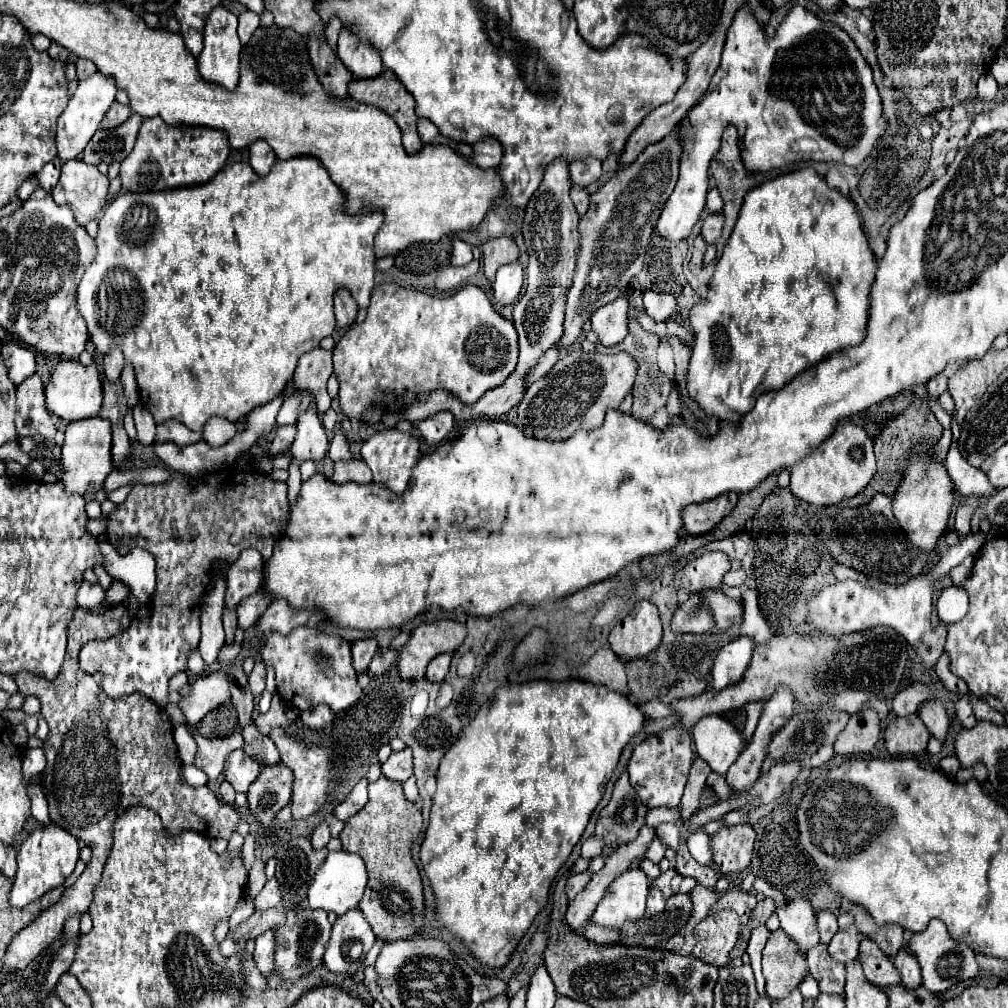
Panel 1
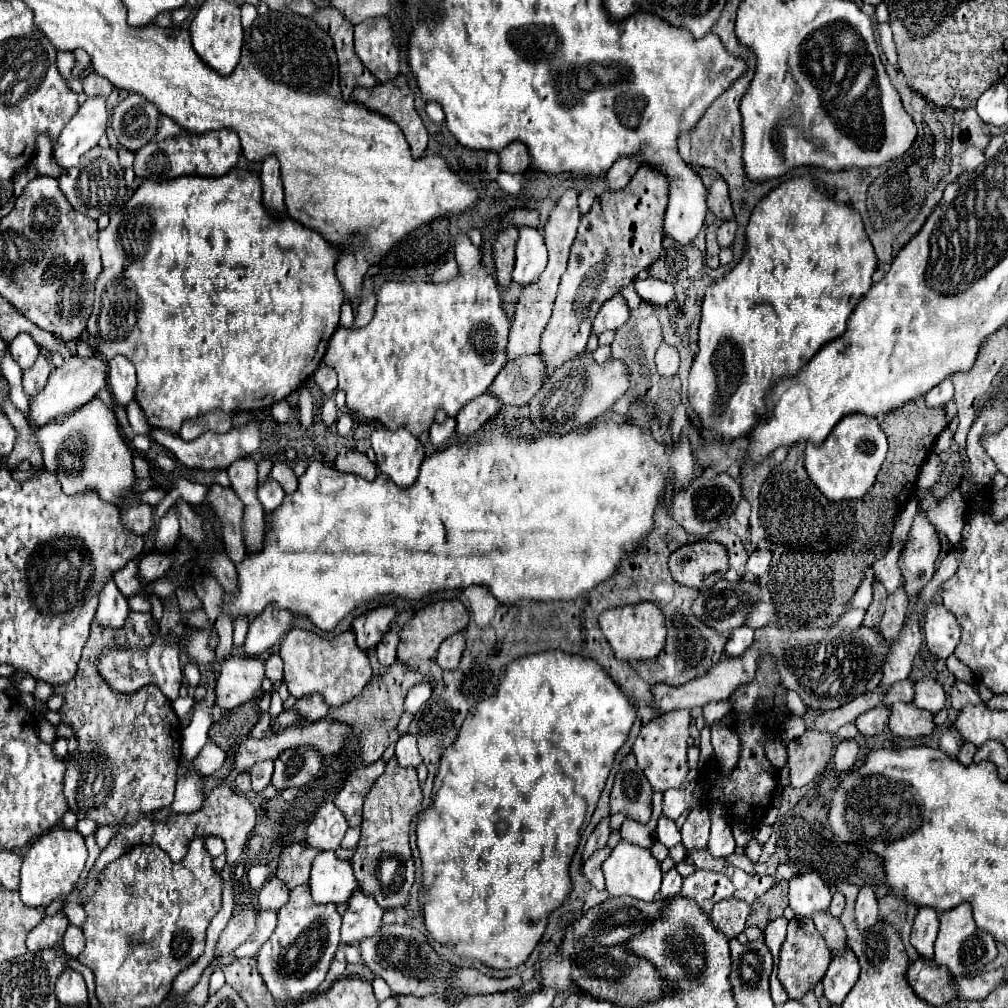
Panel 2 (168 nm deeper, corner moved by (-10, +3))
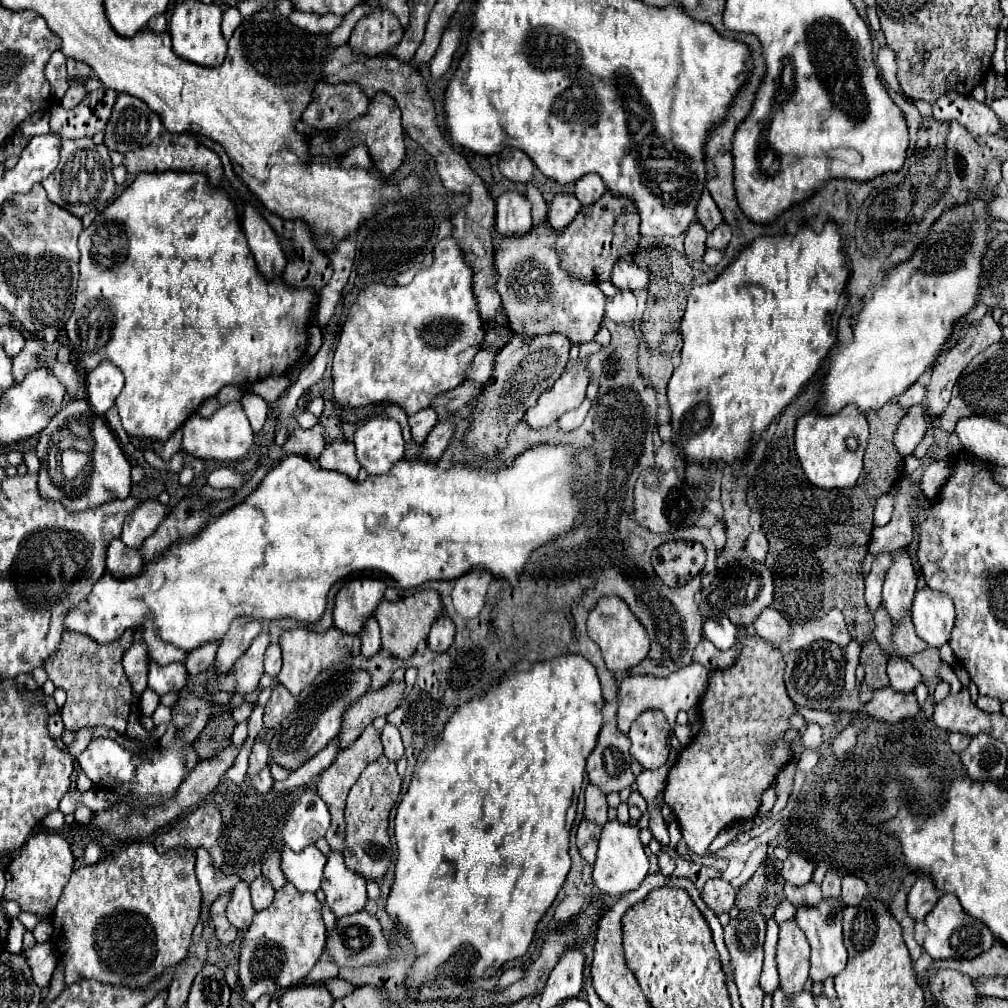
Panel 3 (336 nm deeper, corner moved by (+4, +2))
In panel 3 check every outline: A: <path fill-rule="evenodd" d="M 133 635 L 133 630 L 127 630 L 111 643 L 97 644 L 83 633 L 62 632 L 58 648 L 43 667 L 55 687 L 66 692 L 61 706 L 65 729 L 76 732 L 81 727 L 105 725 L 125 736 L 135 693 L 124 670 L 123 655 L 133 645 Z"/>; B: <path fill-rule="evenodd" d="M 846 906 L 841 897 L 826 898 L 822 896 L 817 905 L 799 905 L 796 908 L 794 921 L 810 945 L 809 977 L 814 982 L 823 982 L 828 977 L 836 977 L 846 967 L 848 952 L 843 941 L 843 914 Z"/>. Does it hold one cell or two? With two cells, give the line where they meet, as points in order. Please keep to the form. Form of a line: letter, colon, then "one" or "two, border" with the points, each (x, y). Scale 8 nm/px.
A: one
B: one

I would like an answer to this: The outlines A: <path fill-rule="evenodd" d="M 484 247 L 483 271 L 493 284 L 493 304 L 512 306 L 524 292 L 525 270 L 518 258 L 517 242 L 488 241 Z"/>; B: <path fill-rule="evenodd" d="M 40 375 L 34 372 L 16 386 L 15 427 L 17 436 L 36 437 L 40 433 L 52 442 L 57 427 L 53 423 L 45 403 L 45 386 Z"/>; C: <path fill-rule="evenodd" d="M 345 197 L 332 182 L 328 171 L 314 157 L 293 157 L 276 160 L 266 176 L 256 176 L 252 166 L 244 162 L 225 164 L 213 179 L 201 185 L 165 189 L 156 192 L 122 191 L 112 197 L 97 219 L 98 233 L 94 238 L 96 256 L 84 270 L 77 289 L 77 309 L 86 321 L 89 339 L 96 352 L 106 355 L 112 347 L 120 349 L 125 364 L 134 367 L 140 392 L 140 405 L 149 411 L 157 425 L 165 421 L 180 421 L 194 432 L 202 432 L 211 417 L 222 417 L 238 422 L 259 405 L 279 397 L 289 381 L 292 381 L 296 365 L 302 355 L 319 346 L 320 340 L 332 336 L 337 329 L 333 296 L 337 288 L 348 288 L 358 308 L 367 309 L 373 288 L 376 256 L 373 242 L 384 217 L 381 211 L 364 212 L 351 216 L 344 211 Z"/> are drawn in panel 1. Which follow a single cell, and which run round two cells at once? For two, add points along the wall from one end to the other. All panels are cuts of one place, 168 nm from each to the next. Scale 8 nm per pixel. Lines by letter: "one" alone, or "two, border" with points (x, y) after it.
A: two, border (518, 259), (503, 264), (495, 272), (492, 282)
B: one
C: one

